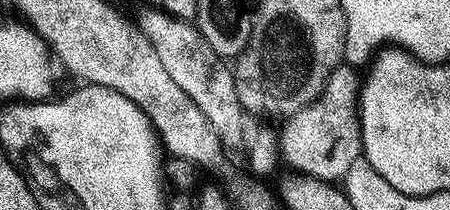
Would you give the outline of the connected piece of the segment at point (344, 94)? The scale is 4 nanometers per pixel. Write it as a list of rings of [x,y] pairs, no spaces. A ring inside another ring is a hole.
[[[352,66],[336,68],[320,97],[283,121],[284,129],[278,132],[279,155],[284,164],[286,162],[293,168],[293,173],[310,176],[314,180],[340,182],[350,166],[361,159],[358,97],[362,80],[356,72]]]

